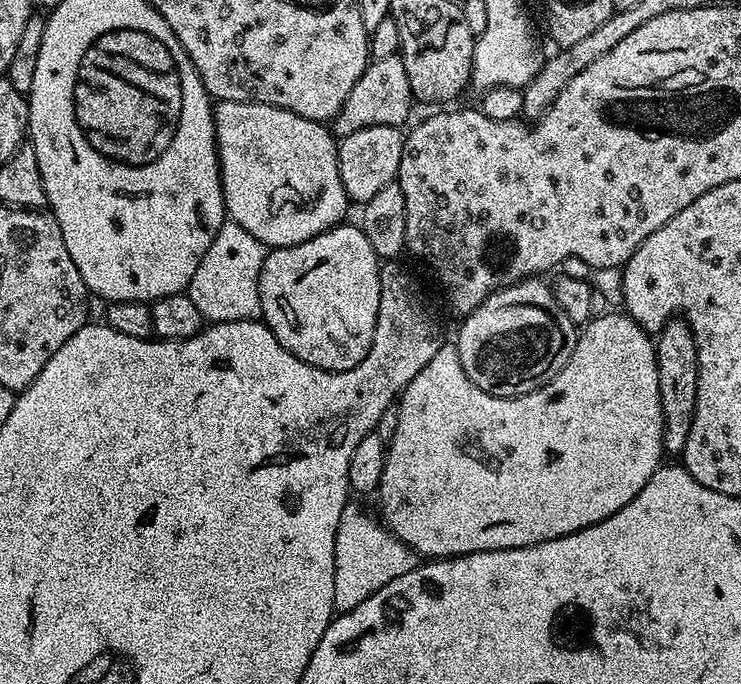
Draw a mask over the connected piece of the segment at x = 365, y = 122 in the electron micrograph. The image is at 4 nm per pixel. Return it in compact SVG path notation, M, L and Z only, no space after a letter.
M399 55L372 60L368 69L354 82L350 98L342 104L342 110L330 121L330 128L337 137L343 138L366 126L400 126L414 105L410 90L410 78L406 78L406 66Z

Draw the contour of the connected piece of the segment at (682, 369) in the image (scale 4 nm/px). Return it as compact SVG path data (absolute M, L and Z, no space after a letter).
M683 318L672 320L657 335L656 365L658 366L658 394L662 398L662 422L664 423L665 453L683 453L690 438L694 422L694 410L698 398L698 346L688 321Z

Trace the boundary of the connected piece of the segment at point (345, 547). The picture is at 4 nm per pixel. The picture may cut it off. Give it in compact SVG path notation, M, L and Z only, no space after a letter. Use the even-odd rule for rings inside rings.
M349 502L338 518L334 538L334 609L337 613L354 610L370 594L382 590L384 581L398 578L401 573L396 564L396 552L388 543L394 537L375 515L363 512L356 502Z

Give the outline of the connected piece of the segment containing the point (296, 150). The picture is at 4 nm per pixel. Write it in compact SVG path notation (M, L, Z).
M233 100L219 101L212 109L214 126L216 127L216 152L220 155L220 185L224 191L224 210L227 219L233 224L242 226L242 230L247 230L249 234L254 234L258 242L262 242L265 249L289 248L295 244L306 242L326 230L336 227L345 219L344 216L350 207L350 201L346 190L342 186L342 174L338 174L338 140L330 131L327 123L302 118L290 110L282 110L278 106L269 104L255 104L254 102L234 102Z

